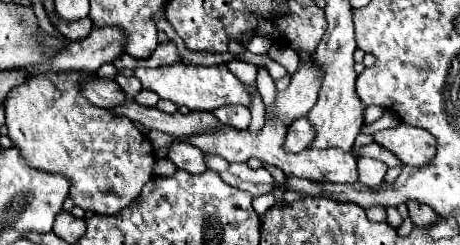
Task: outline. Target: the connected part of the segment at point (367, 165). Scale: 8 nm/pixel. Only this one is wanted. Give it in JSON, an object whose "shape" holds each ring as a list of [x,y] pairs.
{"shape":[[[361,157],[357,161],[357,173],[359,173],[359,181],[363,185],[369,187],[377,187],[383,183],[383,177],[387,173],[387,165],[377,161],[377,159],[369,159],[369,157]]]}

